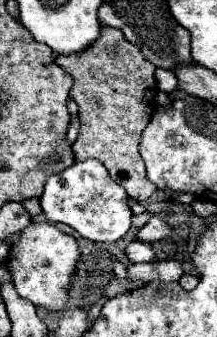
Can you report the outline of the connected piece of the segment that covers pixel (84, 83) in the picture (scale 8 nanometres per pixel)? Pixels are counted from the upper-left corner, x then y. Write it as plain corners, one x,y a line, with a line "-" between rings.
104,26
100,34
102,36
88,50
56,58
56,64
60,64
60,68
74,80
70,98
80,108
80,134
72,146
72,152
76,160
100,160
108,168
112,180
124,186
130,198
144,202
150,198
156,186
146,178
146,168
138,154
138,144
142,130
158,106
154,100
158,92
154,78
156,66
144,60
140,48
128,42
120,30

